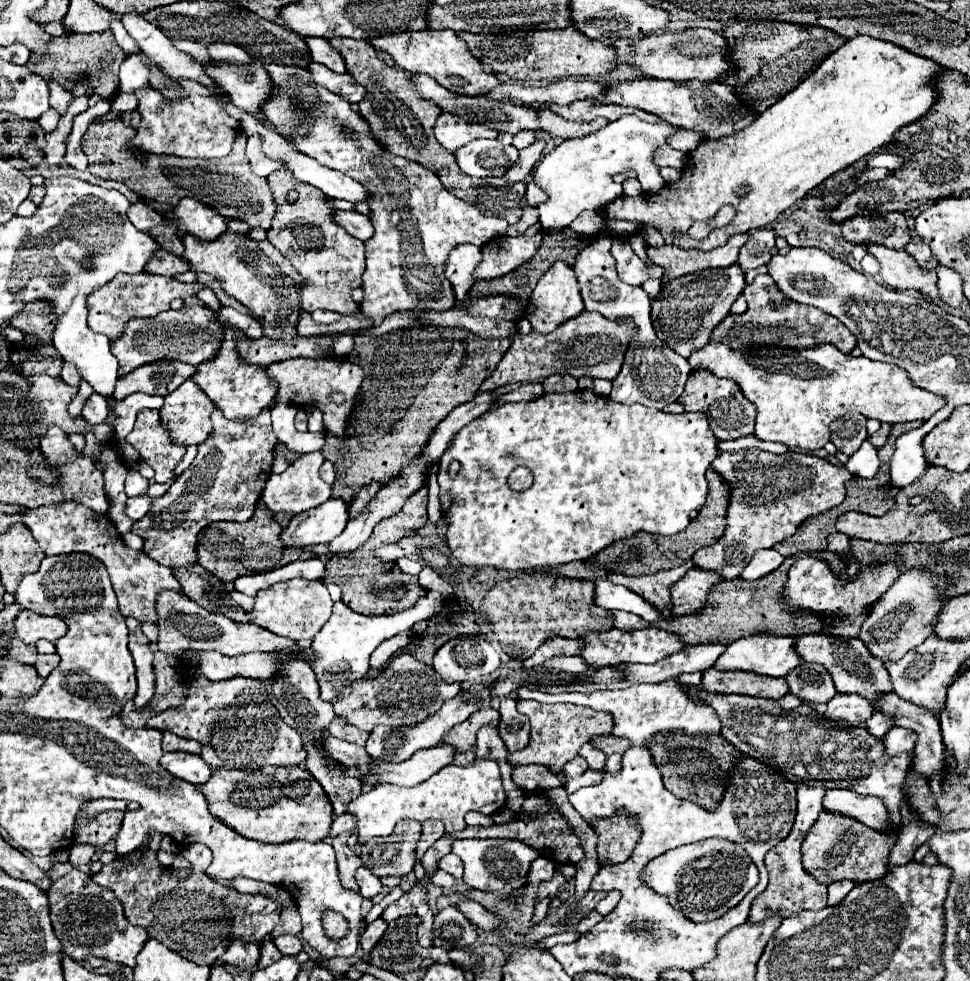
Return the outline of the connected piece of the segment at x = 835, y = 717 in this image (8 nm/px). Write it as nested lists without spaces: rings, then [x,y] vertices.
[[[837,693],[829,703],[825,717],[831,721],[841,721],[845,725],[863,725],[873,713],[873,705],[861,695],[841,695]]]

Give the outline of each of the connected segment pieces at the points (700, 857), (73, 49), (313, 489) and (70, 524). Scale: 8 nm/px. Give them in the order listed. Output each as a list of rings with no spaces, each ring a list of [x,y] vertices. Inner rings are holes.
[[[705,839],[705,841],[699,841],[699,843],[691,843],[691,845],[681,845],[677,849],[671,849],[667,853],[659,855],[657,859],[653,859],[647,865],[643,879],[653,891],[657,891],[661,895],[667,895],[671,905],[681,909],[689,919],[711,921],[711,919],[721,917],[729,909],[733,909],[757,885],[759,871],[753,865],[753,861],[749,859],[749,855],[745,853],[743,847],[739,847],[731,841],[725,841],[725,839]]]
[[[103,31],[103,33],[65,33],[61,37],[53,37],[49,43],[49,53],[47,55],[35,55],[31,53],[31,59],[27,61],[27,67],[37,73],[43,75],[45,81],[55,79],[59,81],[63,87],[67,87],[75,97],[85,95],[87,91],[93,89],[93,93],[109,99],[111,95],[117,93],[117,85],[119,85],[119,65],[125,59],[125,53],[119,49],[119,45],[113,39],[111,31]],[[103,53],[111,53],[113,61],[107,63],[101,55]]]
[[[319,451],[315,453],[307,453],[301,459],[297,459],[295,463],[291,463],[281,475],[271,475],[265,489],[263,489],[263,503],[269,507],[269,511],[273,513],[303,513],[309,509],[315,509],[317,505],[325,503],[331,497],[331,485],[327,485],[325,481],[321,481],[319,477],[319,467],[323,463],[323,455]]]
[[[69,501],[69,503],[55,503],[49,507],[27,509],[23,515],[15,515],[15,519],[23,521],[31,529],[33,537],[37,539],[45,555],[83,551],[99,559],[107,567],[107,573],[111,577],[111,583],[119,601],[119,611],[125,617],[135,617],[137,621],[157,621],[157,613],[155,613],[157,593],[161,589],[181,591],[169,567],[159,565],[157,561],[149,559],[143,551],[133,551],[123,543],[115,525],[109,521],[109,515],[103,517],[101,513],[95,513],[81,503]]]

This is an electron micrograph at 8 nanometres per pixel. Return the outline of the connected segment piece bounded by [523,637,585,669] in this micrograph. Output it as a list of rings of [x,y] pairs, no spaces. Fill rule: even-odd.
[[[563,637],[547,639],[545,643],[541,643],[541,647],[535,651],[535,655],[523,661],[523,667],[526,669],[534,669],[553,657],[579,655],[579,649],[583,645],[585,645],[583,639],[563,639]]]

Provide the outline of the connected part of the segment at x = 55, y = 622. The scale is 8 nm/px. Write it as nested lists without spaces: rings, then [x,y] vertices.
[[[21,611],[15,619],[15,633],[23,643],[35,643],[39,639],[55,643],[67,633],[67,625],[61,617],[45,617],[33,611]]]

